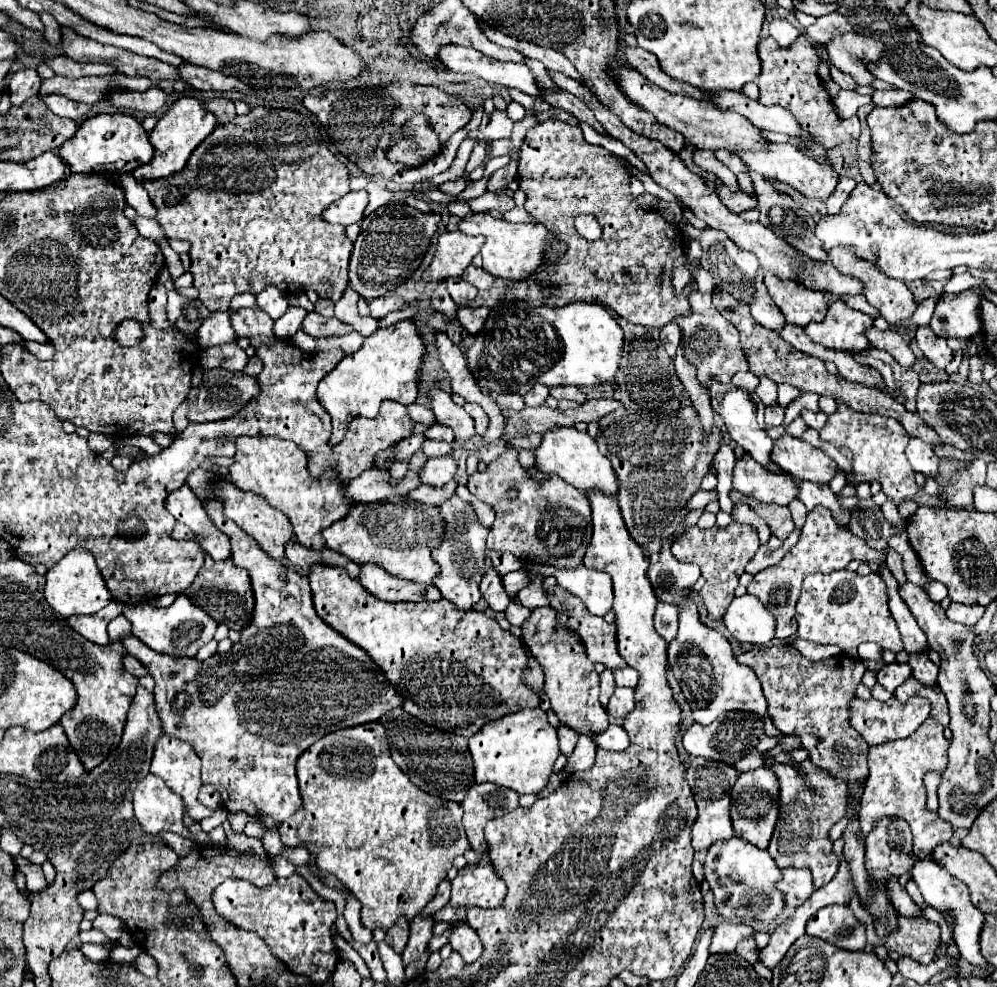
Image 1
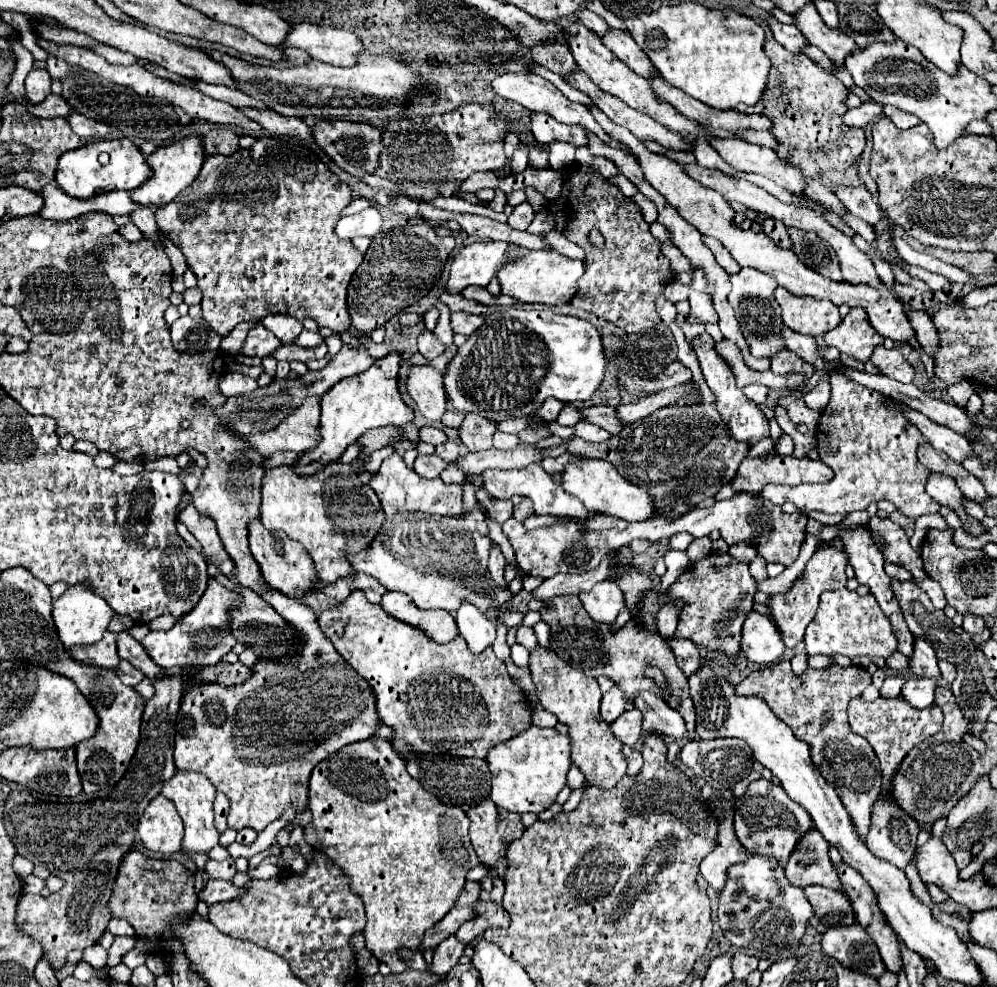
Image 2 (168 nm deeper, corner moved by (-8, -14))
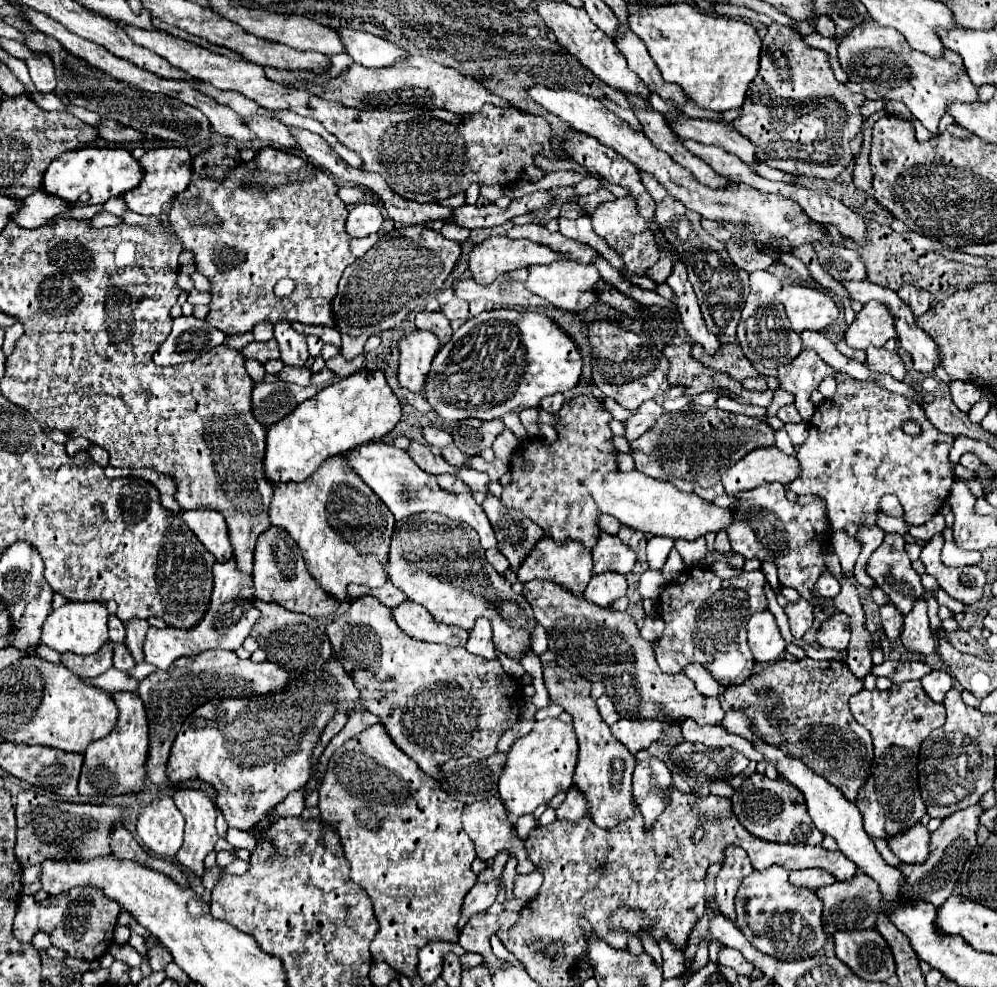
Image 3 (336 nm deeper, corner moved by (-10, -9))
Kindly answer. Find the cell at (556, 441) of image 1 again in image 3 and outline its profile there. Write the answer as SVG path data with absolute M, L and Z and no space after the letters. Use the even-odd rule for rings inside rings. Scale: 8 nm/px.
M593 471L581 483L589 489L601 513L613 515L623 525L643 533L693 541L709 531L717 533L721 529L727 529L729 523L733 523L733 513L729 509L721 509L713 503L707 503L695 493L681 493L673 487L673 483L651 479L639 471Z

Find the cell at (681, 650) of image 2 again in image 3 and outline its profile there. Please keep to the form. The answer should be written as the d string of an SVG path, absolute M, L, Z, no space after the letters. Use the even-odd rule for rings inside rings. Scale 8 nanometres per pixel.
M699 663L685 665L685 667L683 667L683 673L687 673L687 675L693 679L693 683L695 683L695 687L697 687L699 693L703 693L703 695L707 695L707 697L719 695L719 683L717 683L717 681L713 679L713 675L711 675L709 671L705 671L705 667L701 667Z

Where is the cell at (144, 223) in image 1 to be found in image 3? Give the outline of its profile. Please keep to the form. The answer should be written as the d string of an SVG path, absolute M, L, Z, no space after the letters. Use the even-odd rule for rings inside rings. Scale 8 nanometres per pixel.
M97 213L93 219L91 219L91 227L95 227L95 229L101 229L101 227L105 227L105 225L121 225L123 221L119 219L119 217L115 217L115 215L111 215L111 213Z

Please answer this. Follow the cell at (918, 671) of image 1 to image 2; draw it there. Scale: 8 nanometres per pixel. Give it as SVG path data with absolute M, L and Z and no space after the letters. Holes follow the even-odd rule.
M915 636L915 648L909 658L909 668L915 676L925 676L925 678L941 678L941 672L937 668L937 656L935 650L923 640Z

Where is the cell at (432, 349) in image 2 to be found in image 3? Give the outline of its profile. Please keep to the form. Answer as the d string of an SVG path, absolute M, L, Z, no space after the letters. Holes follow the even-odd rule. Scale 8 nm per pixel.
M421 311L417 313L415 317L415 325L417 329L423 329L423 331L431 331L439 337L441 343L449 343L451 341L451 327L449 327L449 321L445 319L445 315L441 311L437 313L429 313L429 311Z

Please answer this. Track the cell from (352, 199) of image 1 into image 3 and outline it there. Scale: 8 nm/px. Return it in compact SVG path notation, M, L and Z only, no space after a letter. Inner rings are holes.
M361 203L349 211L345 231L351 237L365 237L369 233L377 233L383 225L383 215L379 205L375 203Z

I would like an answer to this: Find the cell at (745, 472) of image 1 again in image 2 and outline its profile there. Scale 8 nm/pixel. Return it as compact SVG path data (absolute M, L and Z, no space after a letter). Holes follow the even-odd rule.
M831 374L831 400L817 422L817 452L819 460L827 464L835 476L827 484L815 486L775 486L767 484L761 496L777 506L793 502L807 512L821 510L825 514L849 514L867 510L869 504L891 500L897 510L909 520L939 512L939 504L927 496L925 484L931 472L917 460L917 448L925 444L919 430L895 408L883 404L879 392L863 388L843 374Z

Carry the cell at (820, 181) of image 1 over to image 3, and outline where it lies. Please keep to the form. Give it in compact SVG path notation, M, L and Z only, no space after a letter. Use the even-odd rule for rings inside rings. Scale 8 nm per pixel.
M667 115L667 121L669 121L669 127L677 135L681 135L683 139L693 139L703 145L717 145L717 147L741 157L747 165L761 163L755 155L757 147L749 139L745 139L741 133L725 127L723 123L705 121L705 119L691 119L685 115L681 115L681 117Z

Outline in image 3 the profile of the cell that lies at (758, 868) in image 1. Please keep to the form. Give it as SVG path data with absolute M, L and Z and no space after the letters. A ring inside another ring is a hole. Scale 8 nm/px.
M773 865L765 871L753 871L741 881L735 895L735 927L749 939L749 943L765 955L779 961L807 959L823 947L825 931L821 923L821 901L815 891L795 887L789 883L789 871Z

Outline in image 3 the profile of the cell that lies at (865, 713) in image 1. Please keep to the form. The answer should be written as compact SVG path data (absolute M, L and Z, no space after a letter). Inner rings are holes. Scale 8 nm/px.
M907 681L907 683L901 683L901 685L893 685L887 691L879 691L879 689L871 689L869 691L869 689L863 689L863 691L855 693L849 699L849 707L851 707L851 713L853 713L855 721L861 723L865 729L869 729L869 733L873 737L873 745L875 745L875 763L873 763L871 777L861 787L855 803L861 809L867 835L871 839L891 839L895 835L905 833L915 823L919 823L921 817L927 813L925 811L925 803L921 801L921 795L919 795L917 755L919 755L921 741L933 729L943 727L943 723L945 723L945 707L941 703L933 703L925 695L925 691L921 691L921 683L919 681Z

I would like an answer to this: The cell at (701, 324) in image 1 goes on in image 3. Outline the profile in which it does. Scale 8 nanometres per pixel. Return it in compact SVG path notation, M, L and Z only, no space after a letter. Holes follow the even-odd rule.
M801 351L797 359L781 365L777 371L779 387L797 397L795 407L805 421L809 421L813 415L811 391L815 391L827 375L835 375L835 371L827 371L825 361L815 351Z

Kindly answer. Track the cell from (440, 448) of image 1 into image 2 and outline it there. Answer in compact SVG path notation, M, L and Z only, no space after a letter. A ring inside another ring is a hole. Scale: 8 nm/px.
M449 466L447 470L443 470L441 474L441 480L447 482L447 484L463 484L465 482L465 474L453 466Z

